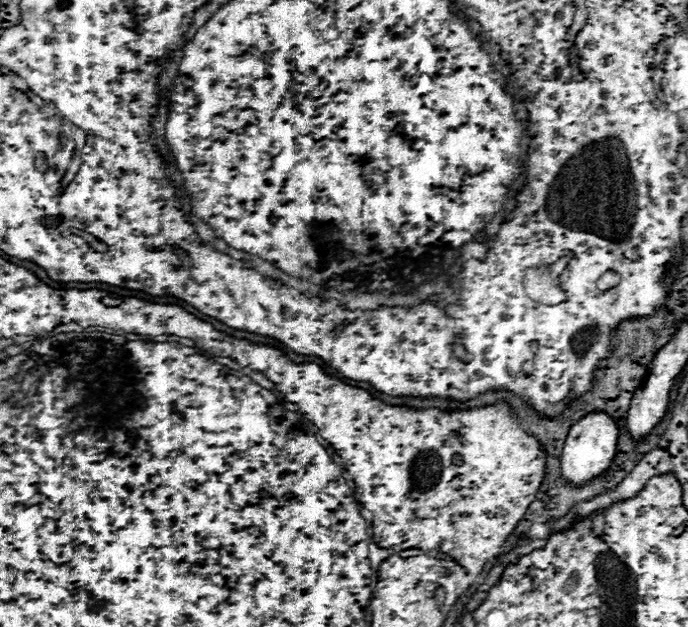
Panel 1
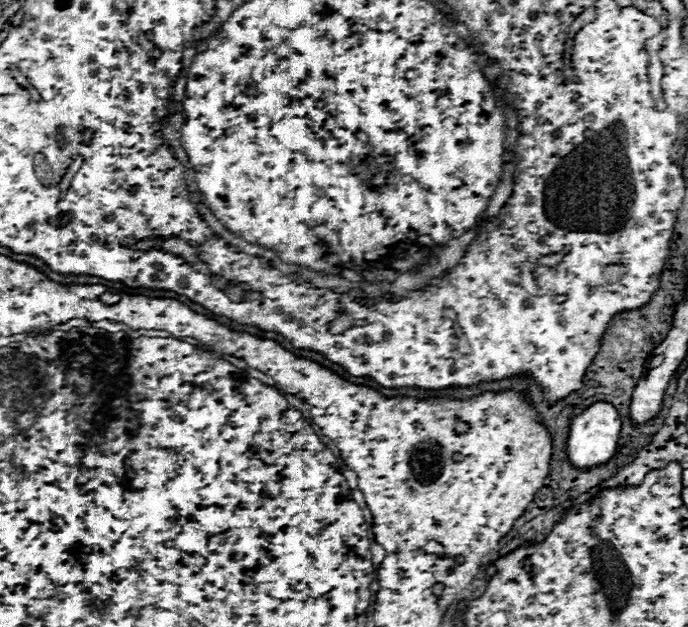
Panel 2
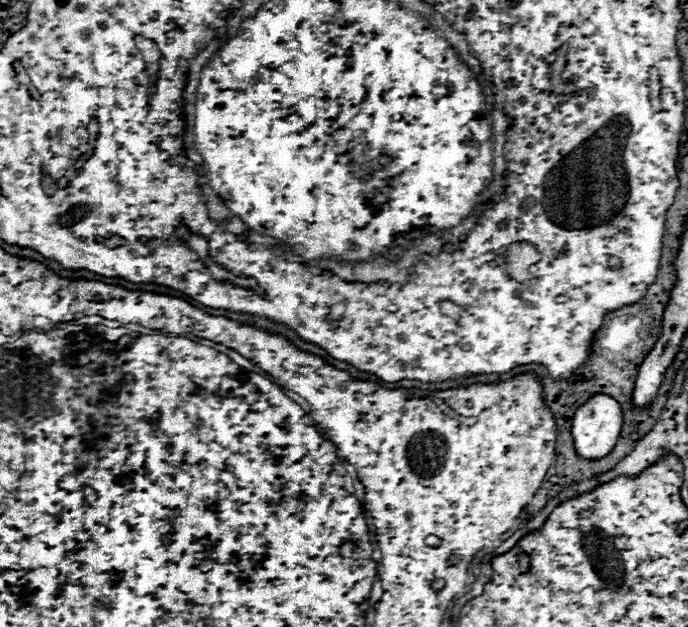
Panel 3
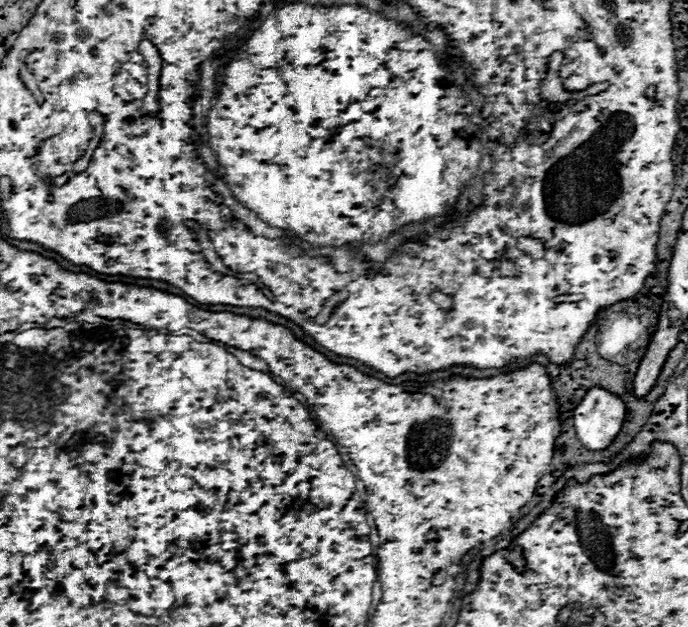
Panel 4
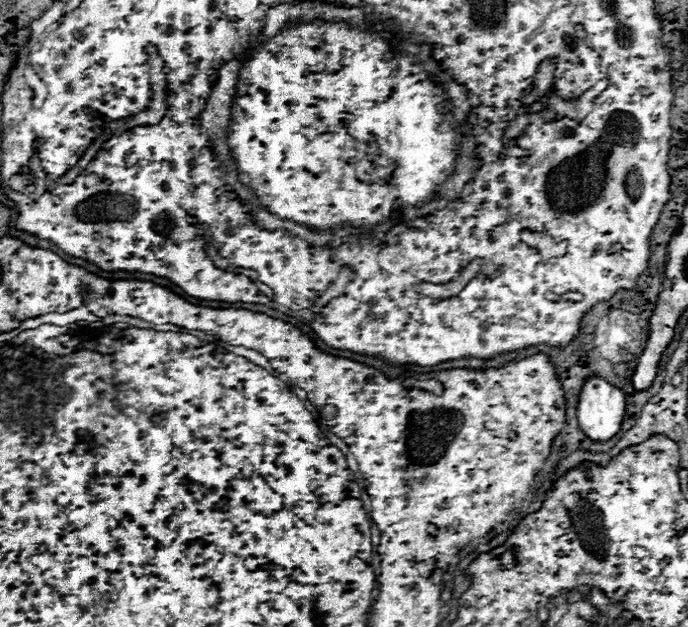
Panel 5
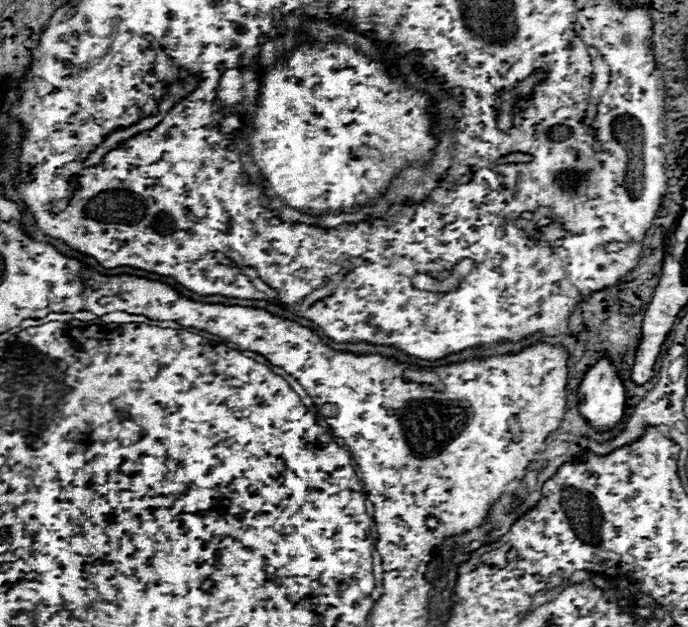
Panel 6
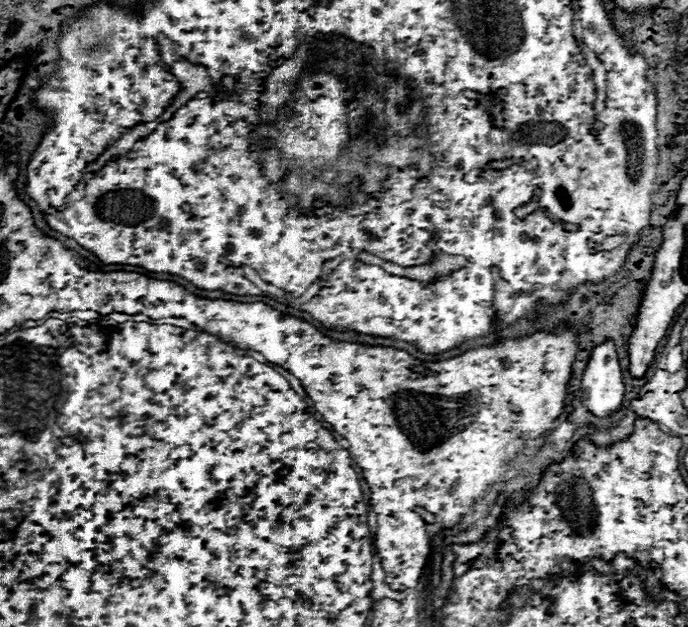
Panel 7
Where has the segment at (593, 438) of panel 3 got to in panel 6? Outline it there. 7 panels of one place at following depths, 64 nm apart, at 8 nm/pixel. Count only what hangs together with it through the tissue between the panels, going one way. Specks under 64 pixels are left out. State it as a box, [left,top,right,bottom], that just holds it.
[578,358,626,432]

